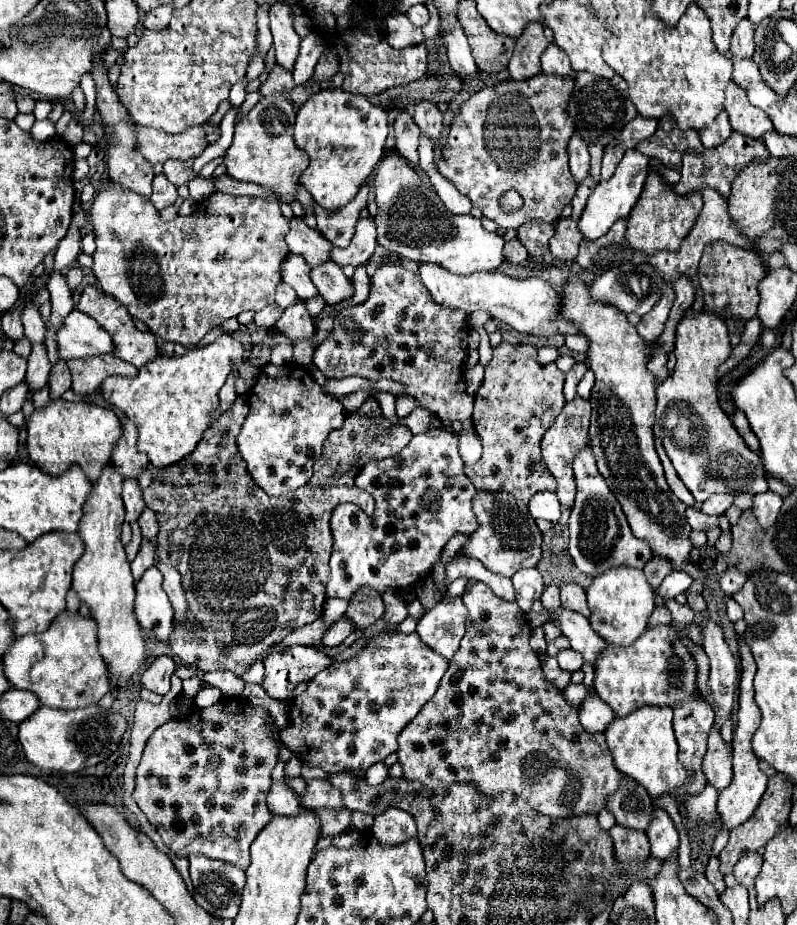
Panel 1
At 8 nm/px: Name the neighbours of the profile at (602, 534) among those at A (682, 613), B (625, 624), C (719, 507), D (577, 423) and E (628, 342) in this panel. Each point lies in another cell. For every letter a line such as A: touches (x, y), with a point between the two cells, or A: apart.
A: apart
B: touches (618, 566)
C: apart
D: touches (573, 473)
E: touches (617, 499)

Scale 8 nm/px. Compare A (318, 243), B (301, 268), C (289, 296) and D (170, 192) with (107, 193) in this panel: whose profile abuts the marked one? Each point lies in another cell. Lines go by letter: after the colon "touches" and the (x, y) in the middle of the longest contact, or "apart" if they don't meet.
A: touches (286, 235)
B: touches (280, 266)
C: touches (274, 291)
D: touches (152, 204)

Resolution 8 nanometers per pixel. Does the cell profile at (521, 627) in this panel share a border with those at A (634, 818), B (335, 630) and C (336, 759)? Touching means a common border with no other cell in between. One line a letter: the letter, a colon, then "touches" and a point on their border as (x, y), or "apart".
A: touches (612, 792)
B: apart
C: touches (422, 707)

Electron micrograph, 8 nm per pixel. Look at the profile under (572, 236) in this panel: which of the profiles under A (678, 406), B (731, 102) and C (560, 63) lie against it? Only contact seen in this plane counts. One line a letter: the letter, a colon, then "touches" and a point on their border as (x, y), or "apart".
A: apart
B: apart
C: apart

